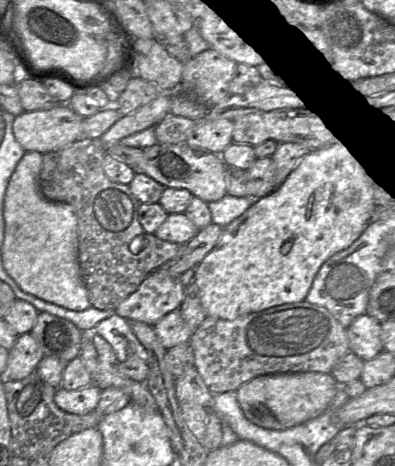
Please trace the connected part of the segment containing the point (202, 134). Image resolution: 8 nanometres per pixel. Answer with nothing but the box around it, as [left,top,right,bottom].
[186,119,234,153]

